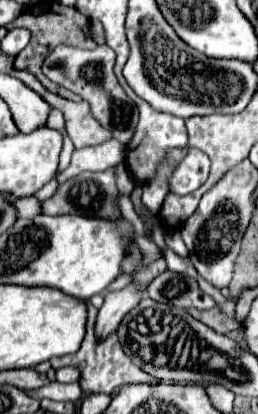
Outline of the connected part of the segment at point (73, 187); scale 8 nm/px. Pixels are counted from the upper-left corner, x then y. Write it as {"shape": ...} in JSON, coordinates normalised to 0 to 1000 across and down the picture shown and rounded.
{"shape":[[[426,403],[411,413],[380,413],[380,418],[357,418],[357,413],[326,413],[279,432],[264,432],[256,442],[225,447],[217,466],[163,486],[163,514],[178,519],[341,519],[341,524],[395,524],[395,529],[450,529],[465,519],[450,490],[442,490],[442,476],[457,471],[457,457],[450,457],[450,408]]]}

